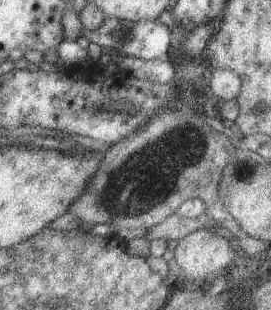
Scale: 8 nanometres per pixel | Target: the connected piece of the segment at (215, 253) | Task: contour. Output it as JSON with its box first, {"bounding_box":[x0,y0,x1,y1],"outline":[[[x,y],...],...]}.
{"bounding_box":[174,229,237,286],"outline":[[[199,229],[185,235],[183,239],[176,242],[174,259],[179,266],[179,270],[184,280],[194,286],[205,285],[208,274],[217,274],[217,271],[224,269],[232,262],[236,261],[237,251],[231,242],[227,242],[219,235],[208,229]]]}

